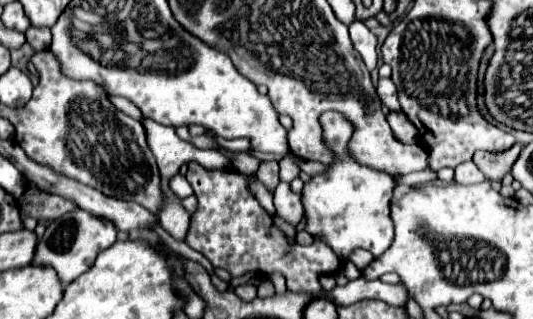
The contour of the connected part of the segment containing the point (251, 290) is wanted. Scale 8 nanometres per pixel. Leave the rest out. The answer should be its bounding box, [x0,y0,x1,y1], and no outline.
[233,284,257,300]

